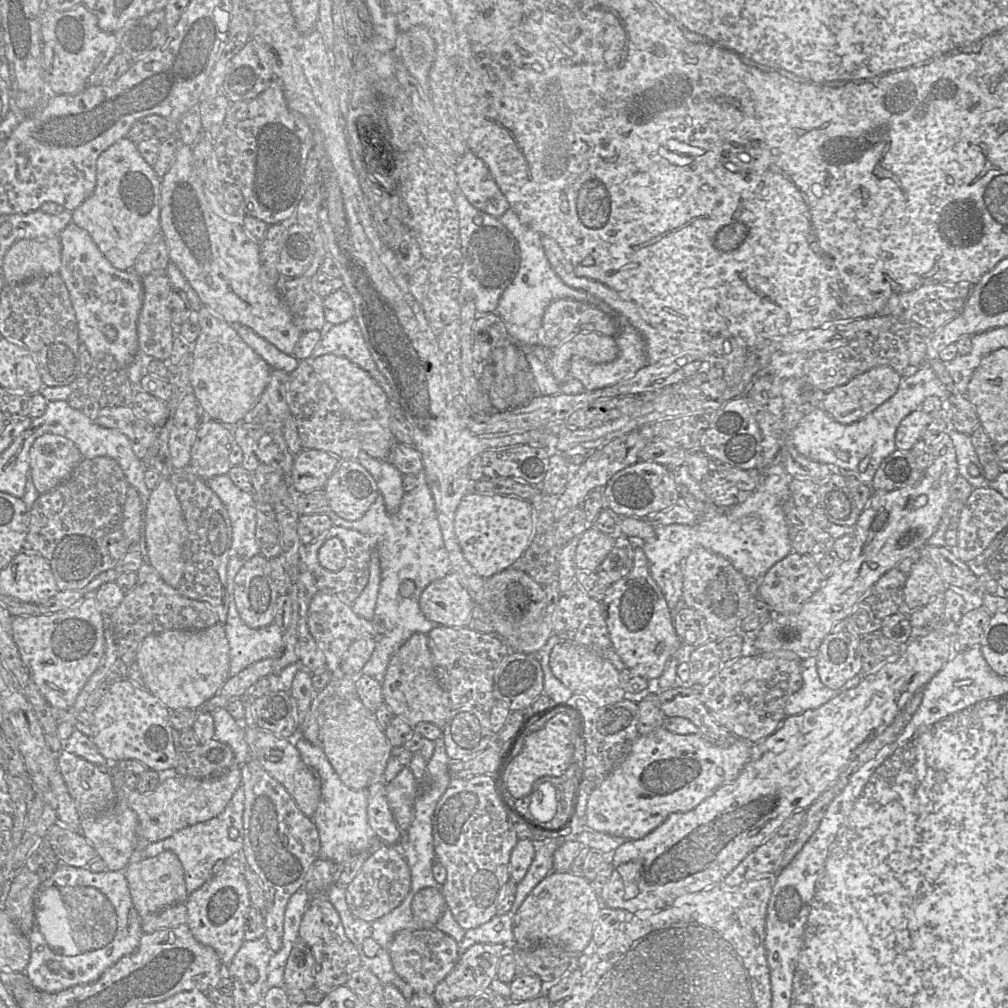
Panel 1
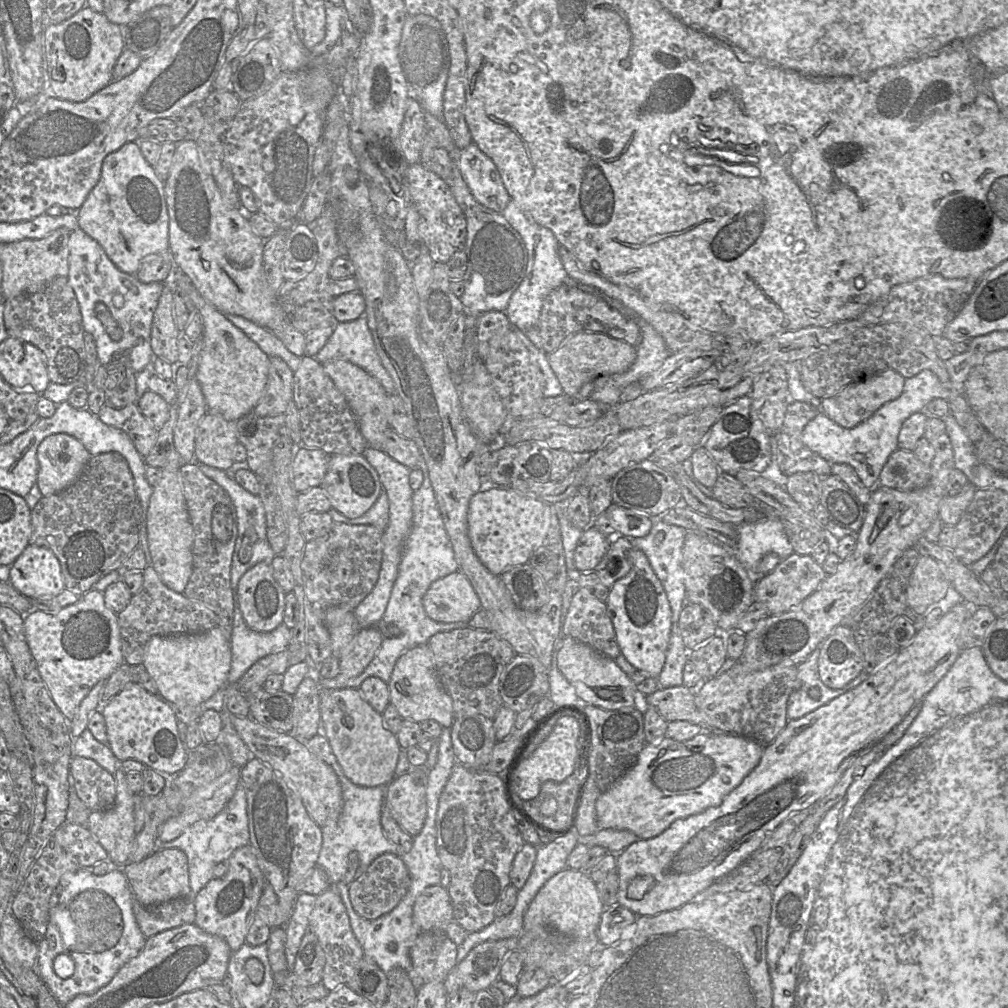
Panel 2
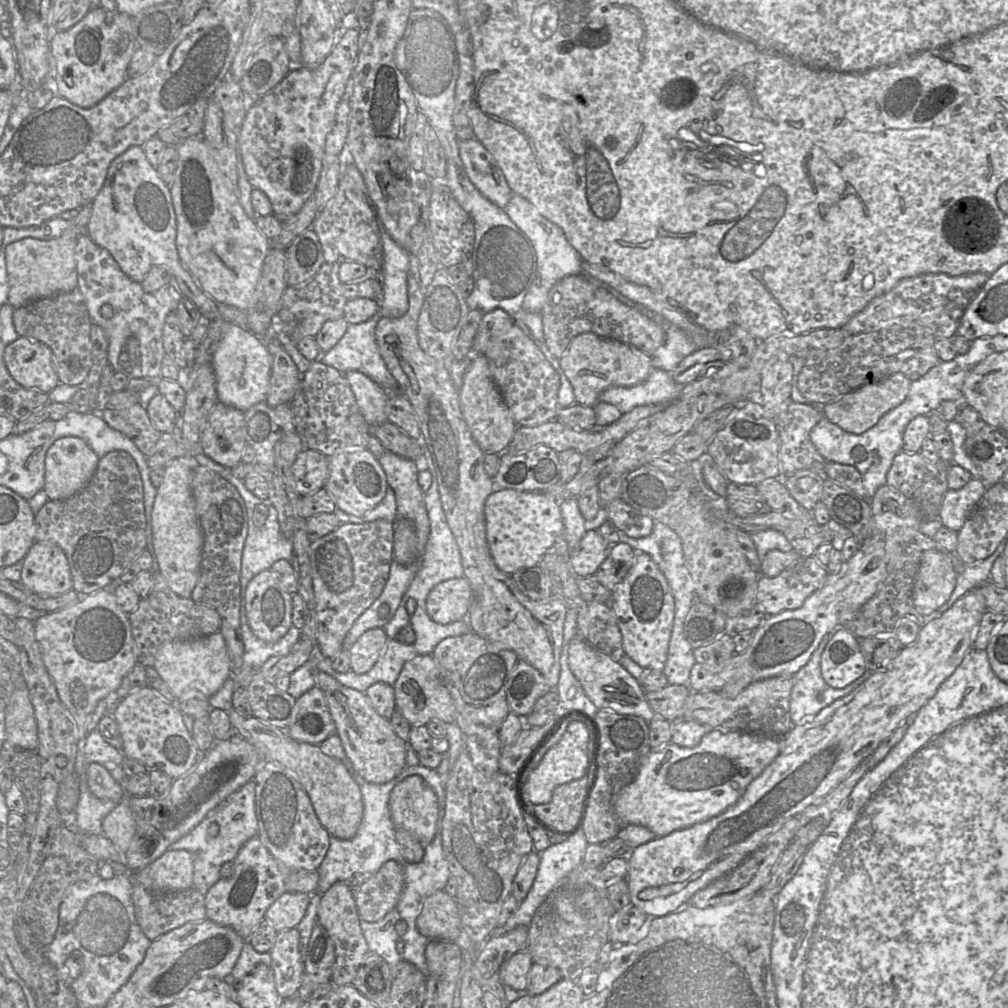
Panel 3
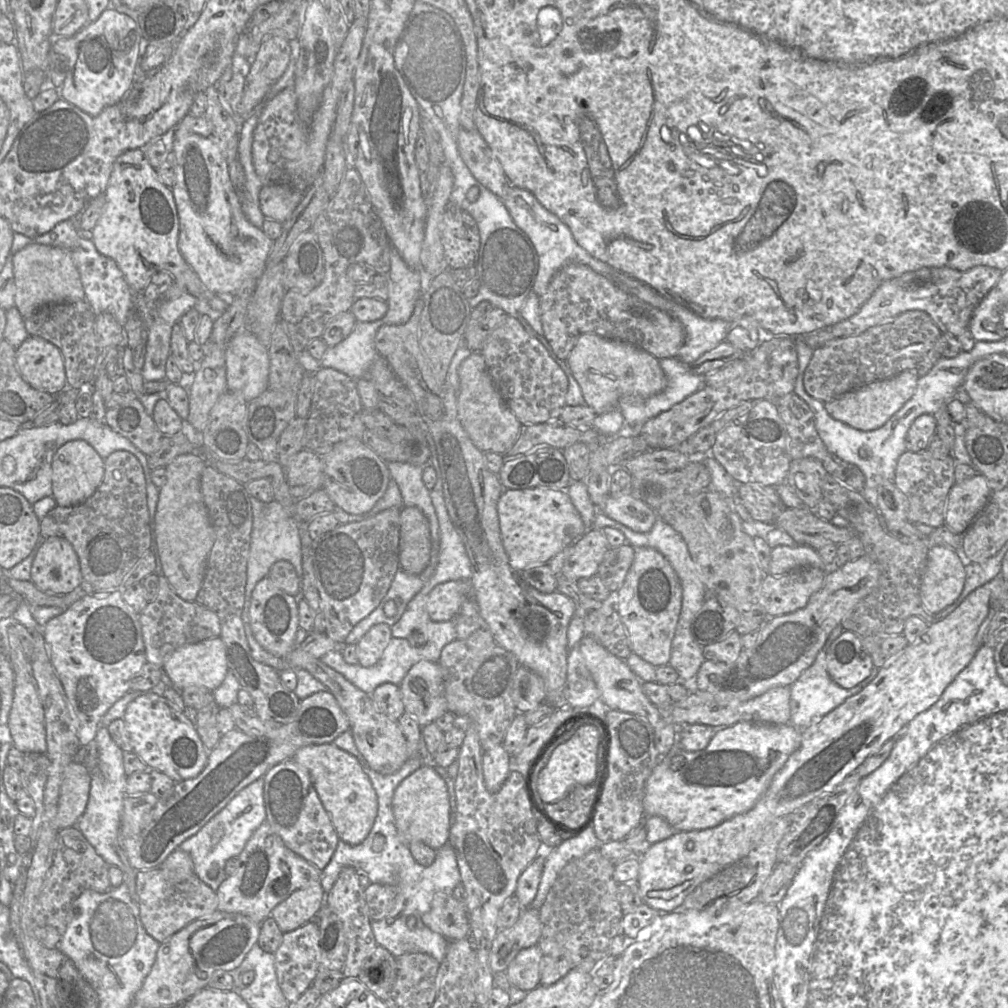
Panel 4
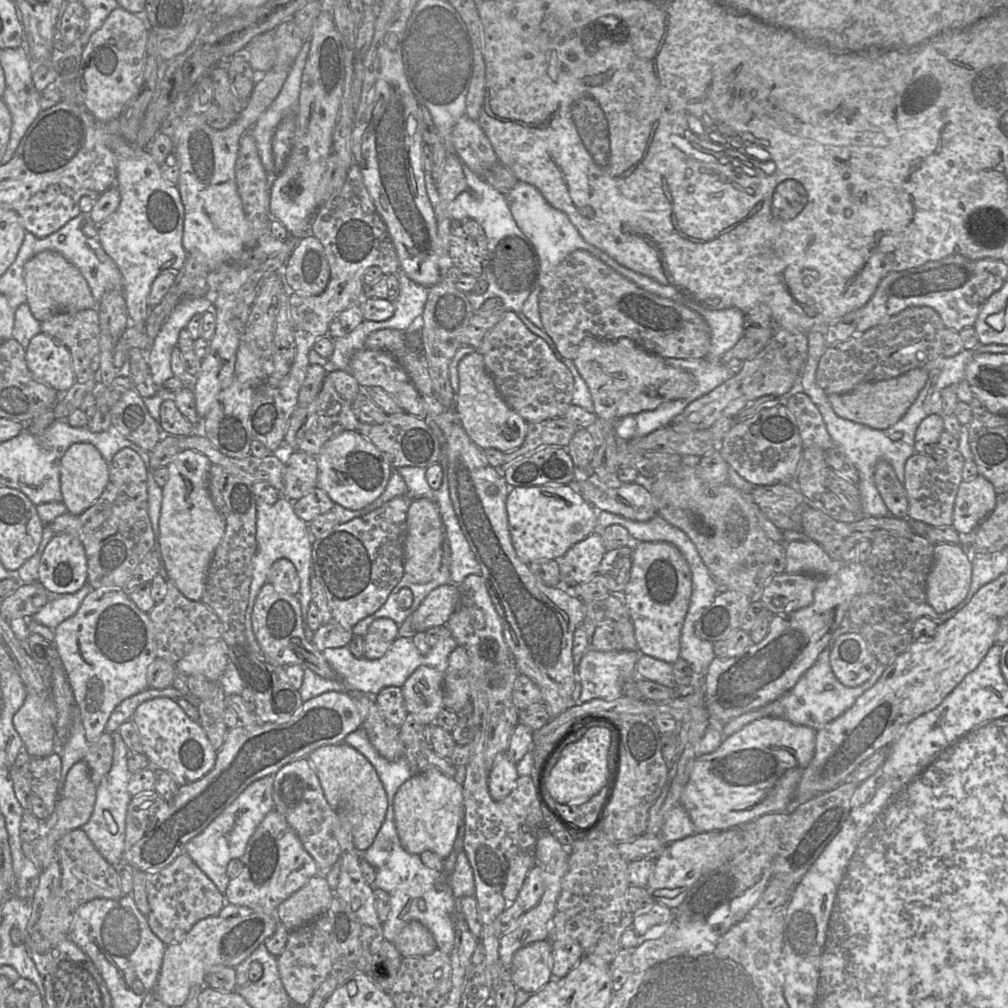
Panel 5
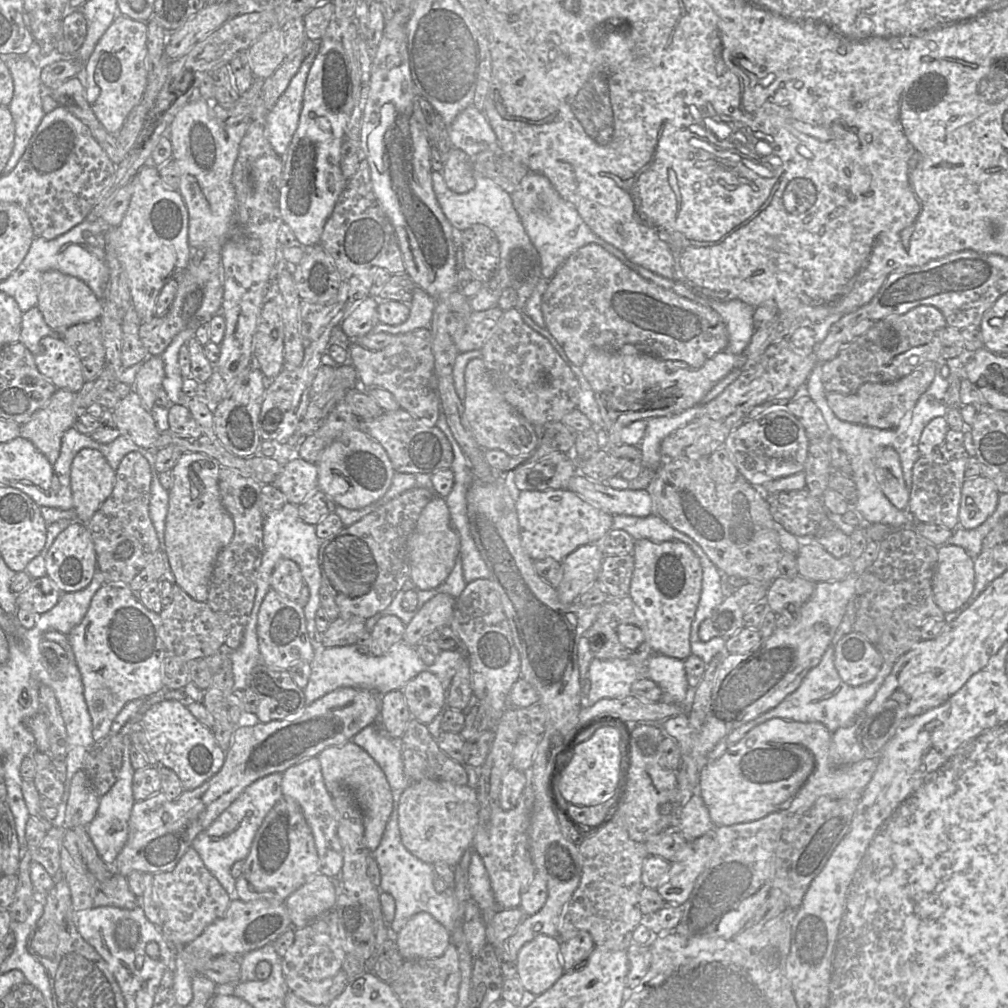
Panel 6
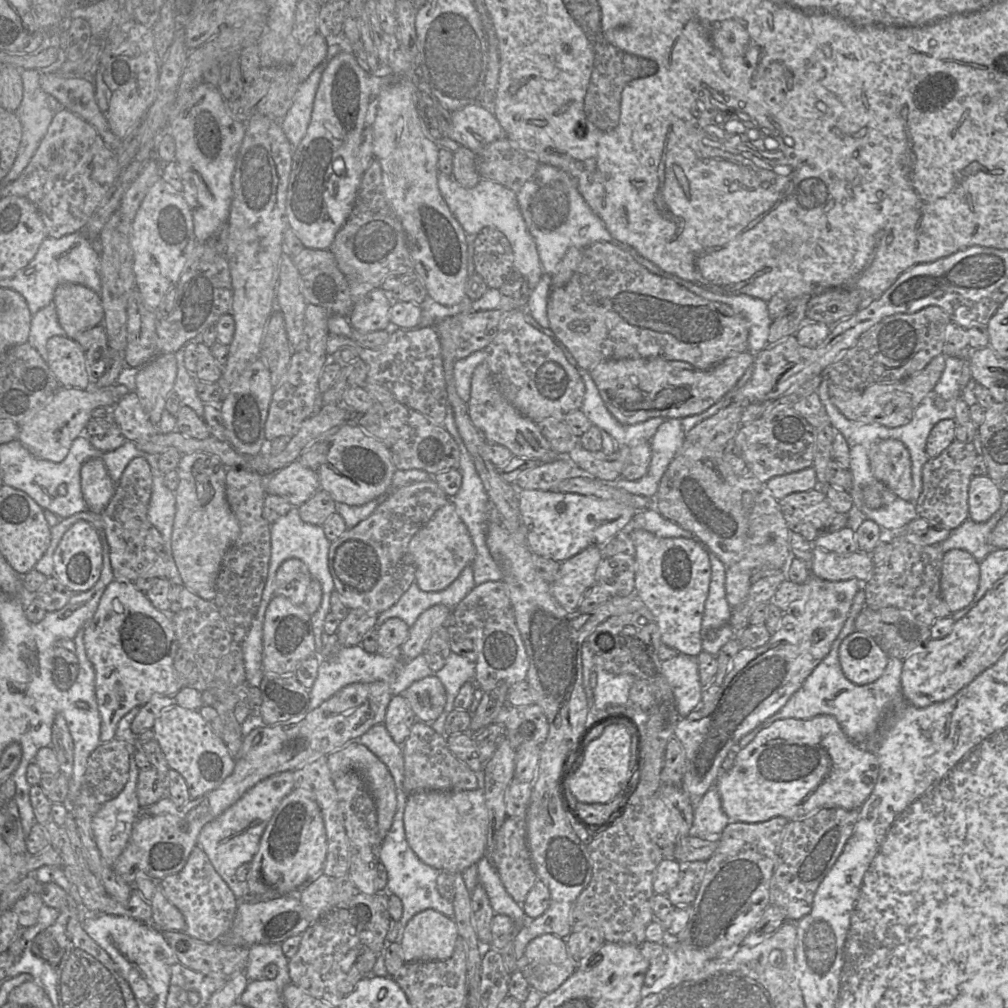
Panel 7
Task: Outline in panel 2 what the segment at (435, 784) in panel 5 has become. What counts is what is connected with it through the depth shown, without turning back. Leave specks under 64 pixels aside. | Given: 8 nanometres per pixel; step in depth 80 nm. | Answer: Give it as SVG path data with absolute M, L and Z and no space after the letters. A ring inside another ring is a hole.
M426 771L404 773L386 786L386 806L401 828L412 837L424 825L426 804Z

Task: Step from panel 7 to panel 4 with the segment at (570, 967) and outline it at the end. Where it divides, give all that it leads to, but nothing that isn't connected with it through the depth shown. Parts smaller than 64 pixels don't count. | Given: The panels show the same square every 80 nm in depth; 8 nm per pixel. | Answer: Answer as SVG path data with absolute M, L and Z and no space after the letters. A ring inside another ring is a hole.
M537 945L518 952L506 970L511 986L524 992L530 992L540 985L539 965L542 960Z

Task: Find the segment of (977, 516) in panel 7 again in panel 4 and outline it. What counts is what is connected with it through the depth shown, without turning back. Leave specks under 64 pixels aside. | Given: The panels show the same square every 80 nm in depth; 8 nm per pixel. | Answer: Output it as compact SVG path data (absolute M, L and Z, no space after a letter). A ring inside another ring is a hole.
M980 473L962 483L955 483L949 492L944 525L954 533L963 535L987 505L992 492Z

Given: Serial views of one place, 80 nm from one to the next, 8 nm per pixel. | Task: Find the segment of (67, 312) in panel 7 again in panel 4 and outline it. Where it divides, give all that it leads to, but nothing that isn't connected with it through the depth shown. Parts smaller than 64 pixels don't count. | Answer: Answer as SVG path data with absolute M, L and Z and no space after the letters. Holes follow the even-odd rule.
M30 243L13 256L12 263L16 287L15 307L24 319L48 304L74 303L85 300L79 272L66 249Z

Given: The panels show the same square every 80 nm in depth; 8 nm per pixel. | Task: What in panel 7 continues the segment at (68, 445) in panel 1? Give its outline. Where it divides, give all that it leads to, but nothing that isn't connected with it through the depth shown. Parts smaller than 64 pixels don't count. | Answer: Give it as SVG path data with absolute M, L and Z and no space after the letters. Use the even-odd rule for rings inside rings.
M91 458L81 467L81 491L88 511L102 513L111 500L115 484L101 458Z

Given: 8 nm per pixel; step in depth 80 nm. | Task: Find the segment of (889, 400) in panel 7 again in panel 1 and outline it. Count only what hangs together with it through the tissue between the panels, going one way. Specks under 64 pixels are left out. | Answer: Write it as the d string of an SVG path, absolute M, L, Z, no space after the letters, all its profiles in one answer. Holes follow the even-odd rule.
M877 366L835 387L822 395L822 408L842 424L855 423L891 398L898 390L902 377L889 366Z

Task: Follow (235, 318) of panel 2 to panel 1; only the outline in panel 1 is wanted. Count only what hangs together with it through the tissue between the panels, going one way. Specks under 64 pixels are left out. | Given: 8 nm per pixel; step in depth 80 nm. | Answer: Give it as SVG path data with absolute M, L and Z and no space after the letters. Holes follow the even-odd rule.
M233 323L231 325L242 340L249 345L271 369L282 370L289 374L298 366L300 360L295 358L292 354L281 352L251 328L239 323Z

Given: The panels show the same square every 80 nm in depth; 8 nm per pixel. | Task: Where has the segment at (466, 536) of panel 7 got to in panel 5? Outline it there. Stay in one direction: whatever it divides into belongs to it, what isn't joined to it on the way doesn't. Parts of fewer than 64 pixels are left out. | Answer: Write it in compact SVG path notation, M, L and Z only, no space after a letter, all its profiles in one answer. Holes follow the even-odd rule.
M427 498L413 499L407 513L404 571L415 583L426 584L436 576L441 566L443 541L444 525L438 504Z

